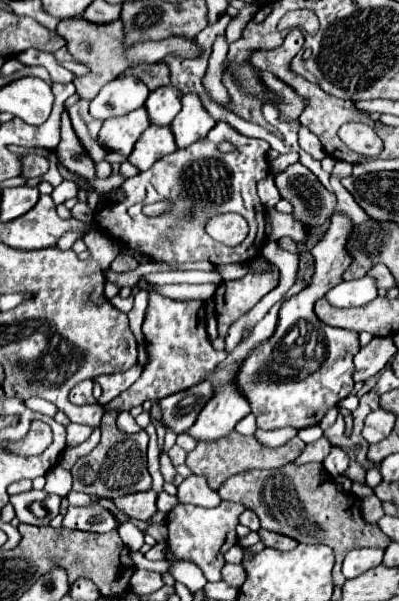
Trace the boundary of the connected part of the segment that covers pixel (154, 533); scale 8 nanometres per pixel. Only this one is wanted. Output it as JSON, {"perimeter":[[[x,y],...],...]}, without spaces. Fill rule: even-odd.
{"perimeter":[[[132,520],[134,524],[138,524],[138,528],[146,530],[158,544],[166,544],[166,538],[168,538],[168,530],[166,530],[166,524],[154,524],[154,526],[148,526],[146,522],[138,522],[138,520]]]}

